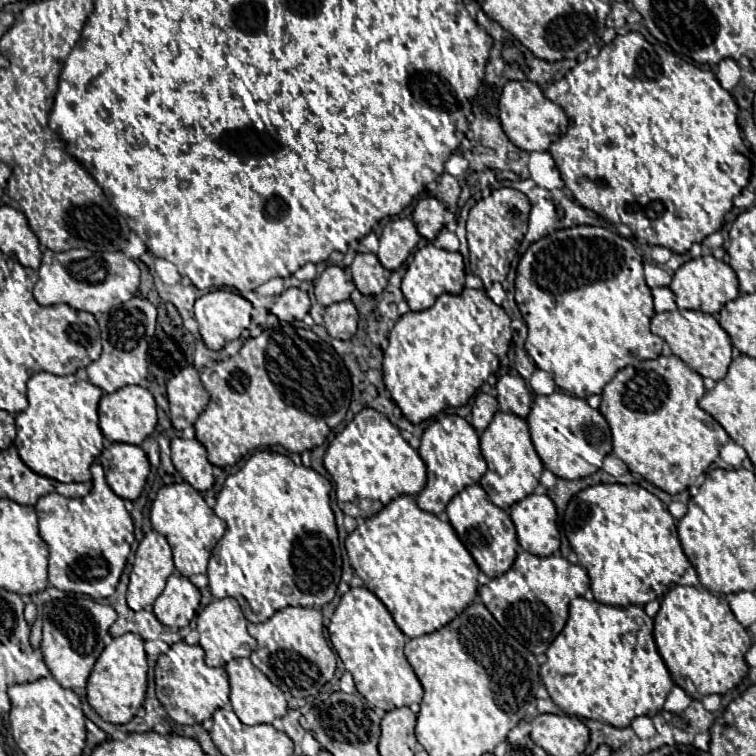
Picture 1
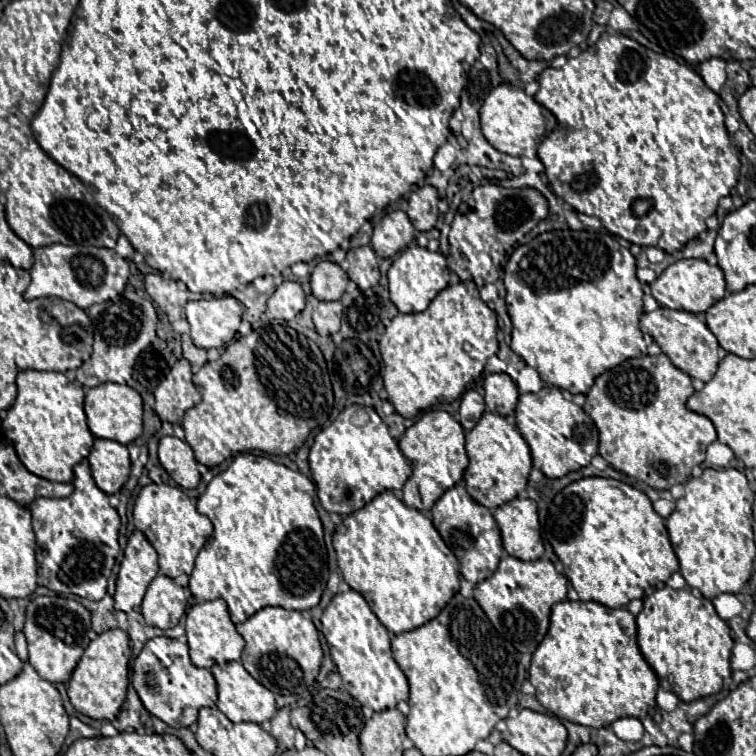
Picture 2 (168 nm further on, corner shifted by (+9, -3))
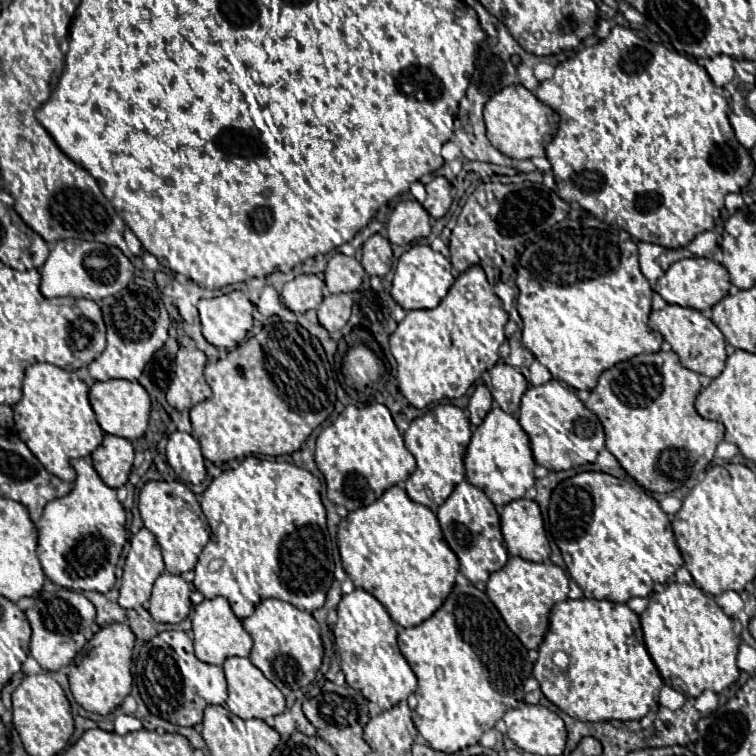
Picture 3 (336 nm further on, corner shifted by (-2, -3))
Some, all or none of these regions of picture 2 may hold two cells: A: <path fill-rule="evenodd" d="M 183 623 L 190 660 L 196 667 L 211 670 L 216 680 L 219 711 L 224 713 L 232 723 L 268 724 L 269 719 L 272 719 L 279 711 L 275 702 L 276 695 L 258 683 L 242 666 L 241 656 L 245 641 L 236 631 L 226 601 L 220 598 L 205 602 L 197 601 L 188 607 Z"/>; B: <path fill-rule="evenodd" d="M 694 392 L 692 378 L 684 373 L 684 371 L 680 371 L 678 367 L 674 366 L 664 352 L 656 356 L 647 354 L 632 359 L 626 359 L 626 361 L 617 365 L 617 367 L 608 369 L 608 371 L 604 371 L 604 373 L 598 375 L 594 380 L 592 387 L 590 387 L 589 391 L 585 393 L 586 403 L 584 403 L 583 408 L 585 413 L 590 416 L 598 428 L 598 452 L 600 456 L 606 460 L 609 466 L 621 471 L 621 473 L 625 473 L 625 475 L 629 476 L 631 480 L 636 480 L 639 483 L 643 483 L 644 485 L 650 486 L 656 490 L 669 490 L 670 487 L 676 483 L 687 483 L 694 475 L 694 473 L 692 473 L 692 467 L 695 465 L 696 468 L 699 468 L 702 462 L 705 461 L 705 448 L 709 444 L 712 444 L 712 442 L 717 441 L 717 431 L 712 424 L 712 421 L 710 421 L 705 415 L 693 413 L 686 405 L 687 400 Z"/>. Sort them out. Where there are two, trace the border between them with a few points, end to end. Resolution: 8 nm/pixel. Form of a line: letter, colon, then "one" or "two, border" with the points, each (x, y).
A: two, border (240, 662), (238, 660), (225, 660), (215, 664), (211, 669)
B: one

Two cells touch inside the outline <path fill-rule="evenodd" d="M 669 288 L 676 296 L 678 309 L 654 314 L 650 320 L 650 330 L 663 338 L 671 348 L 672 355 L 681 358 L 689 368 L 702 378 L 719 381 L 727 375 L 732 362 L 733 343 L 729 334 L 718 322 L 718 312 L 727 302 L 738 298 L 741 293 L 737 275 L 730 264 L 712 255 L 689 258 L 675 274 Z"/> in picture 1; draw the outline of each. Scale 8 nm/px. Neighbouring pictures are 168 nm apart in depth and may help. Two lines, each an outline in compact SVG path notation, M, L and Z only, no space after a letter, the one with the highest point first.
M701 255L699 258L689 258L675 274L669 288L676 296L676 304L679 310L700 310L714 316L723 309L727 302L738 298L741 293L737 275L730 264L718 260L712 255Z
M671 310L654 314L650 320L650 330L663 338L671 348L672 355L681 358L689 368L702 378L719 381L727 375L732 362L733 343L729 334L721 328L717 316L700 310Z

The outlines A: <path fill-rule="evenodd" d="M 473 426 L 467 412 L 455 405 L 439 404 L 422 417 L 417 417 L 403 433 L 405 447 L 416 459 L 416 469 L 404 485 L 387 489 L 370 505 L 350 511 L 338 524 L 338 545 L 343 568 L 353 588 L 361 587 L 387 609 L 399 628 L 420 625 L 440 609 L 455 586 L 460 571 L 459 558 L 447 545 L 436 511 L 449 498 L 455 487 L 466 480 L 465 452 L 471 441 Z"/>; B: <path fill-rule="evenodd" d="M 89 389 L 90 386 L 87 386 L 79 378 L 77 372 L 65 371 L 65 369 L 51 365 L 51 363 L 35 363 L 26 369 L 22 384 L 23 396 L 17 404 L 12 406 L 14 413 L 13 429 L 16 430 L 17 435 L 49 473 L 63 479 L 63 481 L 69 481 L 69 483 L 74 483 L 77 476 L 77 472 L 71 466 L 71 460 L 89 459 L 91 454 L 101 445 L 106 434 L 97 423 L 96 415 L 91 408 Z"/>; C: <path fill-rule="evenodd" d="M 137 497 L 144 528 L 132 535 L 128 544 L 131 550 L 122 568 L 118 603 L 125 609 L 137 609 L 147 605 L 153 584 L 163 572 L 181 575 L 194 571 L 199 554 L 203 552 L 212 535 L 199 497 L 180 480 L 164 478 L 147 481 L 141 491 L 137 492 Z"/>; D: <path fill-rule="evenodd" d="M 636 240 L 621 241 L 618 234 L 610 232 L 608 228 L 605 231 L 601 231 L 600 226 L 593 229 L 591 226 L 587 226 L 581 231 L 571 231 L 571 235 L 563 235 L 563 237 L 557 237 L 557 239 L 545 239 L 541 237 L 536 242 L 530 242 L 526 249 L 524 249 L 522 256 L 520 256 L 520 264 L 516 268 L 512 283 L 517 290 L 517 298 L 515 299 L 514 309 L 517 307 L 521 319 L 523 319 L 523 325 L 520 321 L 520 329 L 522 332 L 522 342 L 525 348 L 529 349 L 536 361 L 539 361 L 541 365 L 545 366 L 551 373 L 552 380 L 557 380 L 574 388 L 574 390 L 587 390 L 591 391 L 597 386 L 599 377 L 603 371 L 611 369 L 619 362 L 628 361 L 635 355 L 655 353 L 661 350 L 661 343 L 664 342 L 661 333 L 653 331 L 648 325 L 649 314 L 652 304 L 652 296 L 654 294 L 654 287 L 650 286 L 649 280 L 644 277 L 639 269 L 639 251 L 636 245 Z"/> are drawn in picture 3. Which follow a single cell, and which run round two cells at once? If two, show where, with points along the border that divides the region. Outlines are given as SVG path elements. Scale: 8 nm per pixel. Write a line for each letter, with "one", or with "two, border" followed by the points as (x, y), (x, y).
A: two, border (403, 485), (404, 491), (411, 499), (428, 506), (435, 512)
B: one
C: two, border (144, 528), (154, 536), (159, 545), (166, 571)
D: one

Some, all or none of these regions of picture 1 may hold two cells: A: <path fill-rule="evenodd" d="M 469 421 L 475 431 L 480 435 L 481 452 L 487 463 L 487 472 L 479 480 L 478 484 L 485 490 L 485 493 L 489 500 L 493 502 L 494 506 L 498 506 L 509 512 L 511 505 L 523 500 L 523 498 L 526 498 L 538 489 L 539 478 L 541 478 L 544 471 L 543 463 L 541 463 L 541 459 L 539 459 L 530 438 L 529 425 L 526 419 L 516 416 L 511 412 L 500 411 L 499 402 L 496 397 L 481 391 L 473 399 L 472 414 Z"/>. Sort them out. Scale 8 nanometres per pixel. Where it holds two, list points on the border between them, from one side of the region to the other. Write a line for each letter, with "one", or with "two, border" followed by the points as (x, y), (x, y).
A: two, border (499, 411), (492, 416), (490, 422), (479, 434)

